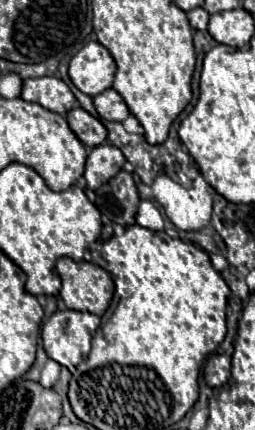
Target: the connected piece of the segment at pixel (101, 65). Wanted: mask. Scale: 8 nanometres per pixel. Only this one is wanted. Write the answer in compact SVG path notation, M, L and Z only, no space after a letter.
M90 41L70 61L68 75L72 83L86 95L96 97L98 93L112 87L116 63L106 47Z

